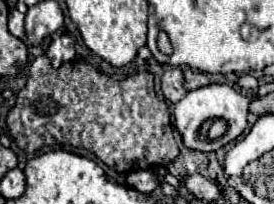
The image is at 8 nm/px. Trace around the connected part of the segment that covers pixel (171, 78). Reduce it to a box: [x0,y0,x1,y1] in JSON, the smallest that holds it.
[162,68,186,104]

